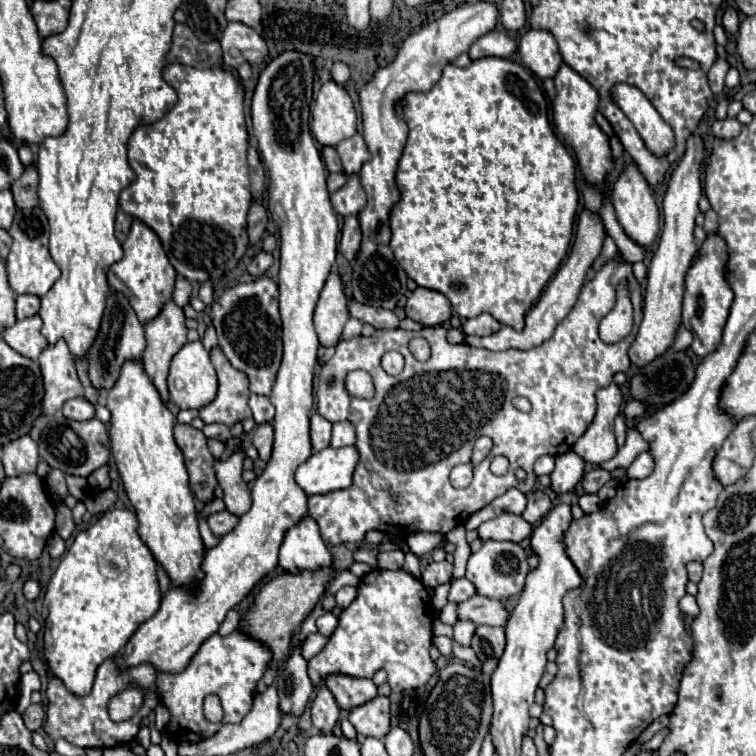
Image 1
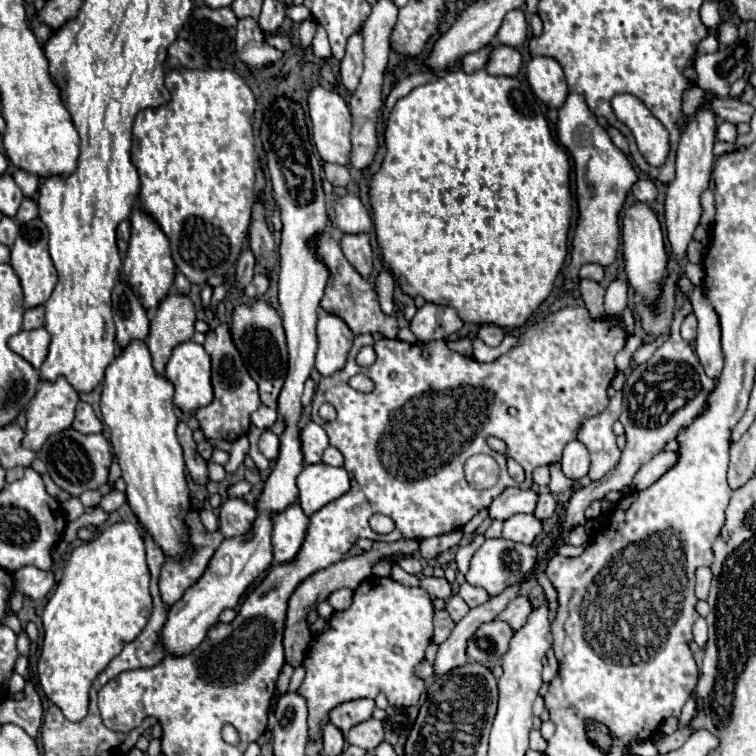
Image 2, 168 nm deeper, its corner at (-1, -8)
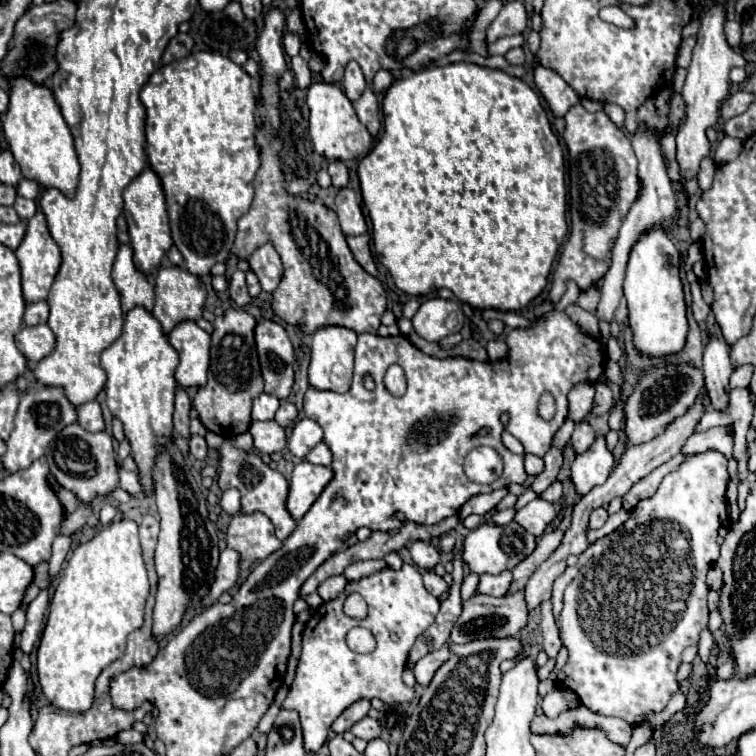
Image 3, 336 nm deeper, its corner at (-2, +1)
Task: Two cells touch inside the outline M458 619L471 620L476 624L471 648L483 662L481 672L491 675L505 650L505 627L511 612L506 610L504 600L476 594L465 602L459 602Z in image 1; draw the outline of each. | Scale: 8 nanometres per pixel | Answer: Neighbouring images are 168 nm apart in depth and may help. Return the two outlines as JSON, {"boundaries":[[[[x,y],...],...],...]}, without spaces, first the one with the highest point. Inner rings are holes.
{"boundaries":[[[[476,594],[465,602],[459,602],[458,619],[471,620],[477,626],[487,624],[490,626],[506,627],[511,612],[506,610],[504,600],[497,600]]],[[[482,624],[476,627],[471,648],[483,662],[481,672],[491,675],[505,650],[505,627]]]]}

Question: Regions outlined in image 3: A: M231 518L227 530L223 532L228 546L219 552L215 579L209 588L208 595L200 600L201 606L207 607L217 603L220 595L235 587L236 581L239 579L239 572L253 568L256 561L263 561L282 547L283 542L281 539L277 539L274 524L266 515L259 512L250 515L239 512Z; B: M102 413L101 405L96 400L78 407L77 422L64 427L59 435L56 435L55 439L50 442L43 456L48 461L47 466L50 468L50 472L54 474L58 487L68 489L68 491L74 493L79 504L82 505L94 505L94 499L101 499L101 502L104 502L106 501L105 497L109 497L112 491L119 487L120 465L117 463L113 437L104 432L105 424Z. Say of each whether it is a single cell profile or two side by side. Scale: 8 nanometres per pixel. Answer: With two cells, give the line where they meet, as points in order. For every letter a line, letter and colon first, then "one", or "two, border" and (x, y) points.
A: two, border (227, 547), (231, 548), (239, 556), (239, 571)
B: two, border (77, 421), (86, 430), (103, 430)

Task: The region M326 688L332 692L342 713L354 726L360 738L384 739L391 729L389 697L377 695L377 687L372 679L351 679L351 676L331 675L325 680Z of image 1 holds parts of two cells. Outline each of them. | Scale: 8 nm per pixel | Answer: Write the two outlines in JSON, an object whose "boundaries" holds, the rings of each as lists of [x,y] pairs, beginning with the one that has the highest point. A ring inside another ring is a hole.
{"boundaries":[[[[331,675],[324,684],[332,692],[332,696],[344,714],[366,704],[378,694],[372,679],[351,679],[351,676]]],[[[376,695],[376,698],[369,700],[362,706],[353,708],[345,716],[354,726],[360,738],[384,739],[391,729],[390,704],[389,697]]]]}

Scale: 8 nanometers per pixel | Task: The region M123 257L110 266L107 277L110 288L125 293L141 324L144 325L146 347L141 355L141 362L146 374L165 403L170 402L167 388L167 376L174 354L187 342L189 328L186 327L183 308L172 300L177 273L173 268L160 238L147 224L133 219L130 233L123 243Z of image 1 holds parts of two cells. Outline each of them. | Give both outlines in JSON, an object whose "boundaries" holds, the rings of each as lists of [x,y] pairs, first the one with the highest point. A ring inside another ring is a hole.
{"boundaries":[[[[133,219],[130,233],[123,243],[123,257],[110,266],[107,277],[110,288],[125,293],[141,324],[146,324],[162,310],[163,304],[172,299],[177,273],[173,268],[160,238],[147,224]]],[[[170,299],[163,304],[158,316],[149,320],[148,323],[143,324],[146,347],[141,355],[141,362],[146,374],[150,376],[154,386],[158,389],[158,393],[160,393],[162,401],[165,403],[170,402],[167,376],[169,375],[172,357],[174,357],[174,354],[187,342],[189,328],[186,327],[185,320],[187,320],[187,317],[184,315],[183,308],[177,306],[176,302]]]]}

